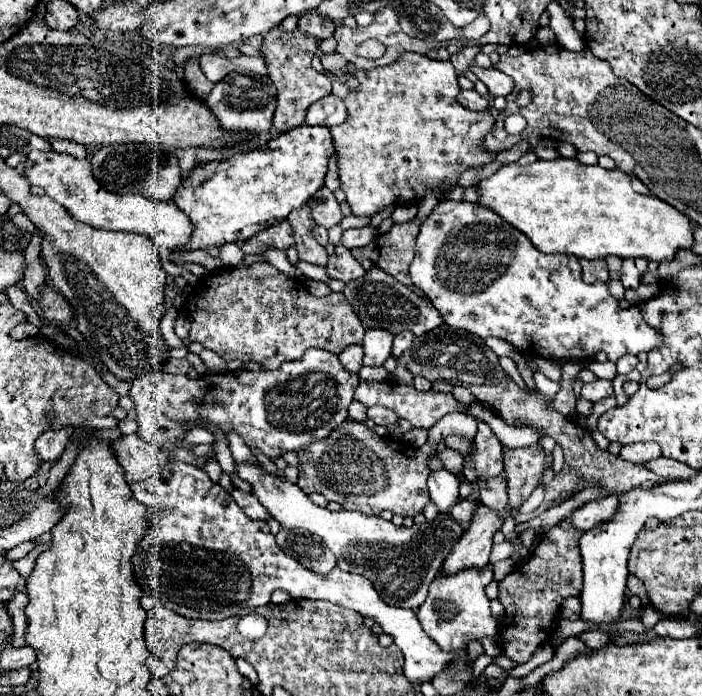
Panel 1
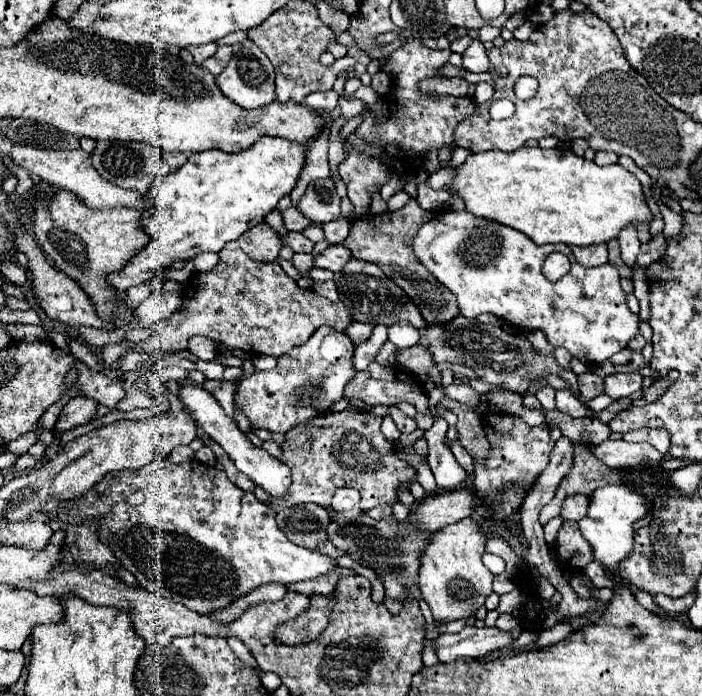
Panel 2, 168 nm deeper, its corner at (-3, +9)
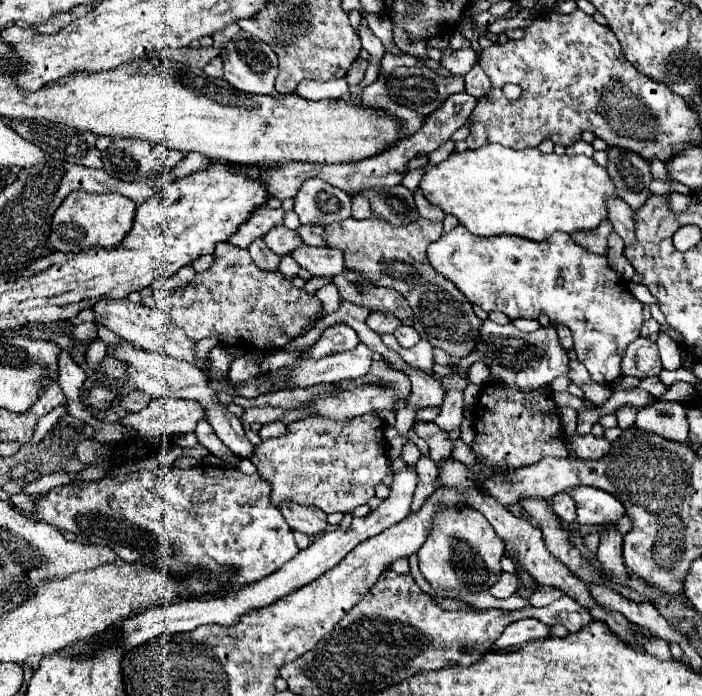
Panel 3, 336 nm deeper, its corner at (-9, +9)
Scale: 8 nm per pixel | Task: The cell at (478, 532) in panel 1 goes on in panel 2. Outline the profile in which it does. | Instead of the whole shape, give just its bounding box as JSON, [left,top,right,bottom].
[474,414,554,520]

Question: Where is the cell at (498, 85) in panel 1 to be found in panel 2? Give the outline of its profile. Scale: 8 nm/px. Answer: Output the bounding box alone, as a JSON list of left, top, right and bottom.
[462,38,490,72]

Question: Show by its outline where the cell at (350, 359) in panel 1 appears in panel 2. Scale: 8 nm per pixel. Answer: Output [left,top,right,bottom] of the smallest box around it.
[346,322,374,344]

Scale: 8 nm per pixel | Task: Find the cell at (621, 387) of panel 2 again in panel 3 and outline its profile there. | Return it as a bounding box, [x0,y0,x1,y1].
[636,376,666,398]

